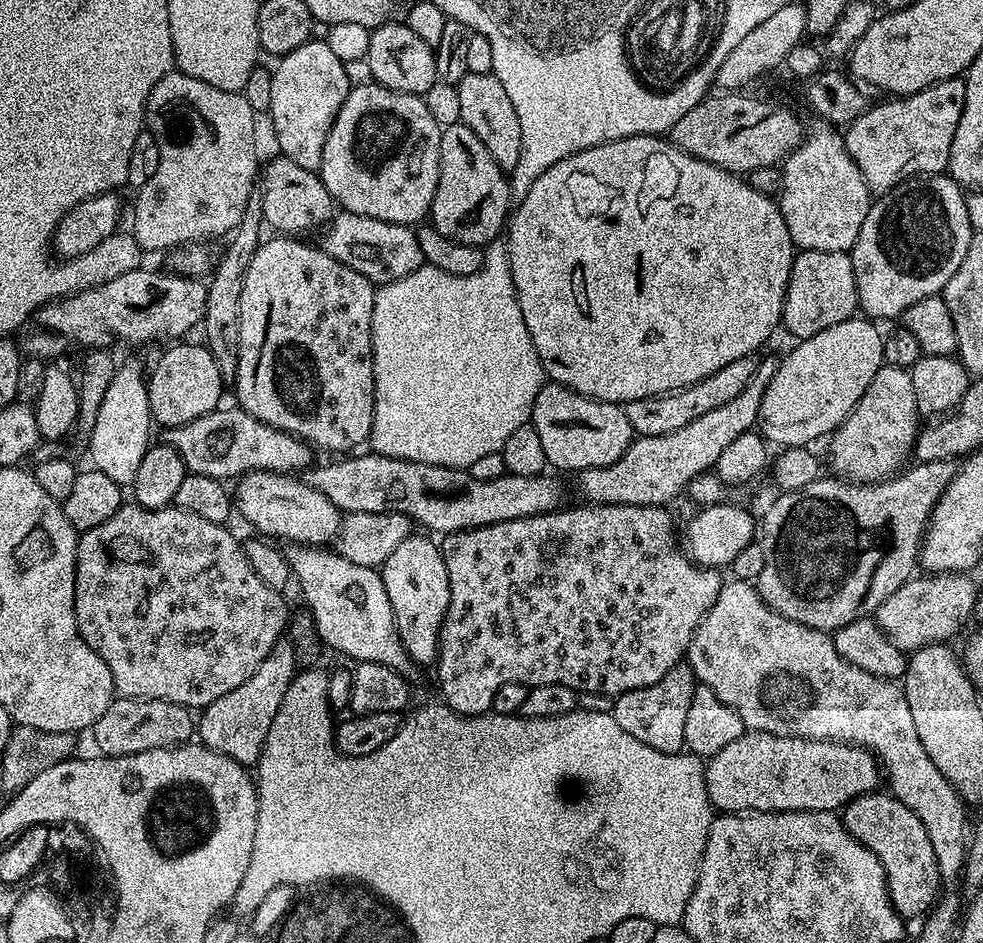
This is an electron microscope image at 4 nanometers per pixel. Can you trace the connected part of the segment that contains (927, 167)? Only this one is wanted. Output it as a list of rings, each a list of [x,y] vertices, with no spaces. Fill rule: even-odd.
[[[963,79],[942,80],[903,98],[888,98],[885,104],[873,103],[843,133],[844,145],[854,158],[862,178],[873,193],[883,194],[921,174],[935,176],[948,167],[954,130],[962,118],[966,86]]]

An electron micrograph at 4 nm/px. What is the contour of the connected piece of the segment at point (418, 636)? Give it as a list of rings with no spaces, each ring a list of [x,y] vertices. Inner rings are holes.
[[[413,534],[398,542],[379,573],[386,586],[386,598],[390,598],[394,610],[394,622],[402,646],[406,646],[413,664],[432,666],[440,647],[440,627],[450,604],[450,578],[441,545],[437,541],[435,544],[431,535],[420,535],[424,536]]]

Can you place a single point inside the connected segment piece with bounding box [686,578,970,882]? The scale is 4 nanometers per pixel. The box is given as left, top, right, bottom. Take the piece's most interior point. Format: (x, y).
(780, 676)

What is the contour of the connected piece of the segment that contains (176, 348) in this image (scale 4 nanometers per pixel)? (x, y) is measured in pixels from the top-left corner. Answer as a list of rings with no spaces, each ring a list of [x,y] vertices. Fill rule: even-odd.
[[[176,342],[171,345],[172,348],[169,352],[164,352],[160,356],[160,361],[157,362],[156,365],[153,366],[152,372],[150,368],[150,375],[146,380],[146,395],[148,401],[150,402],[150,410],[152,411],[153,421],[157,425],[164,424],[163,427],[165,429],[176,428],[179,424],[185,424],[186,422],[194,422],[194,418],[202,418],[202,414],[206,414],[207,412],[212,412],[214,409],[221,407],[222,400],[220,400],[220,395],[226,391],[226,385],[224,379],[220,377],[218,374],[218,362],[214,362],[214,358],[208,352],[207,347],[203,343],[197,342],[197,344],[184,344],[188,342]]]

